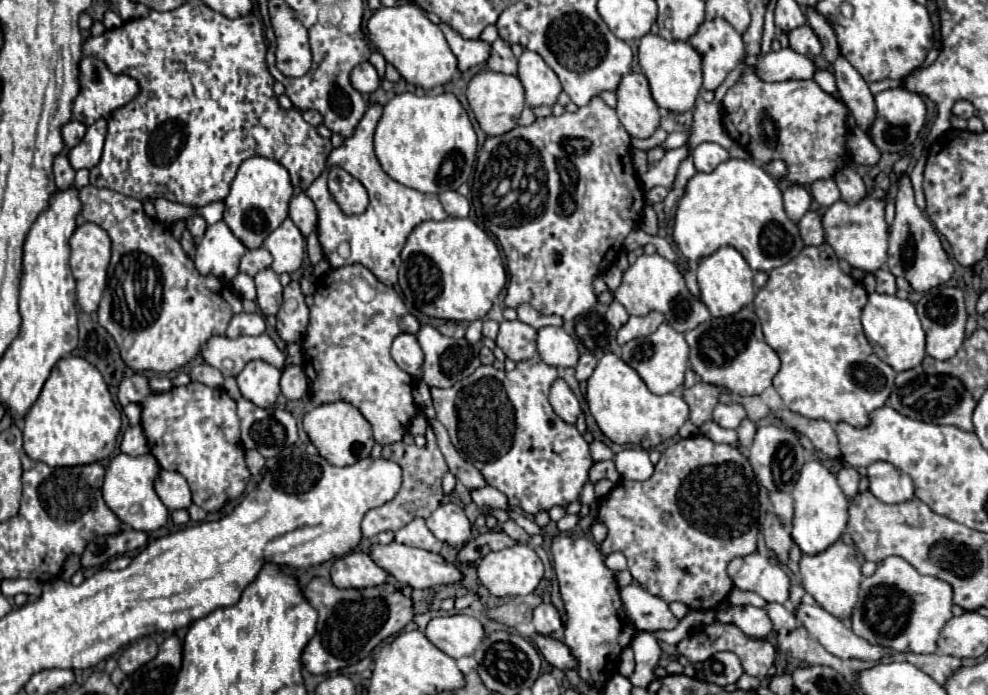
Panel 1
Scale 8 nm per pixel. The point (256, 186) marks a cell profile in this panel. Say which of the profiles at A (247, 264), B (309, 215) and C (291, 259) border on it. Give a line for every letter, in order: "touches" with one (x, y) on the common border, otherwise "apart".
A: touches (254, 247)
B: touches (289, 202)
C: touches (274, 229)

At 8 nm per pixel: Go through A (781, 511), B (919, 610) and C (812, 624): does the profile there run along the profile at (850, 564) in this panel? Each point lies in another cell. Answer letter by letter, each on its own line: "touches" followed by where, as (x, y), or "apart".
A: apart
B: touches (857, 598)
C: touches (825, 609)

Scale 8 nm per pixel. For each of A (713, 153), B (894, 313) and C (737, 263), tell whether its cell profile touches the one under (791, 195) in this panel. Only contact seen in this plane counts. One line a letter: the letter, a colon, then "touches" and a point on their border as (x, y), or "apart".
A: apart
B: apart
C: apart

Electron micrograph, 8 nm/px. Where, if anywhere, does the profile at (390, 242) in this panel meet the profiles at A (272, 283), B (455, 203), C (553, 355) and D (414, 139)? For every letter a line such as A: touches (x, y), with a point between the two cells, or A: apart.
A: apart
B: touches (441, 206)
C: apart
D: touches (385, 170)

